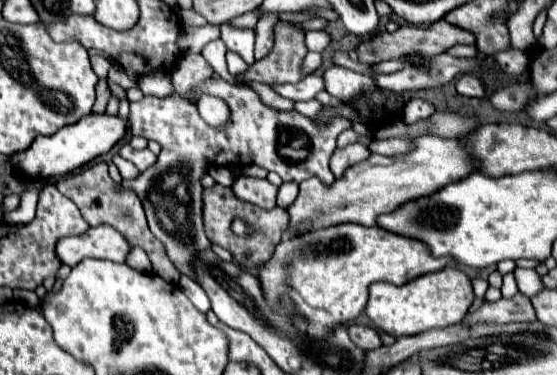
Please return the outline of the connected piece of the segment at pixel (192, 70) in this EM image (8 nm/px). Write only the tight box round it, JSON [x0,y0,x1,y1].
[172,53,212,93]

